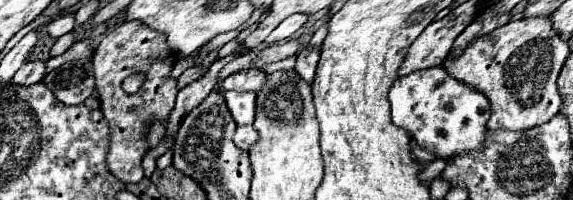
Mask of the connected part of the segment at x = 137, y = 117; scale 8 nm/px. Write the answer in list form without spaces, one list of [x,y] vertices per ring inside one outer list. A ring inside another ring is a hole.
[[[125,21],[113,31],[105,35],[99,47],[93,51],[93,65],[95,65],[95,89],[99,91],[101,113],[109,123],[109,153],[107,153],[107,167],[119,181],[139,183],[143,179],[141,159],[147,153],[147,141],[143,135],[143,125],[149,119],[167,119],[171,109],[175,107],[177,97],[177,81],[169,79],[173,69],[175,55],[167,45],[163,33],[149,29],[139,21]],[[135,71],[145,71],[147,81],[141,89],[133,95],[123,95],[121,83]]]

